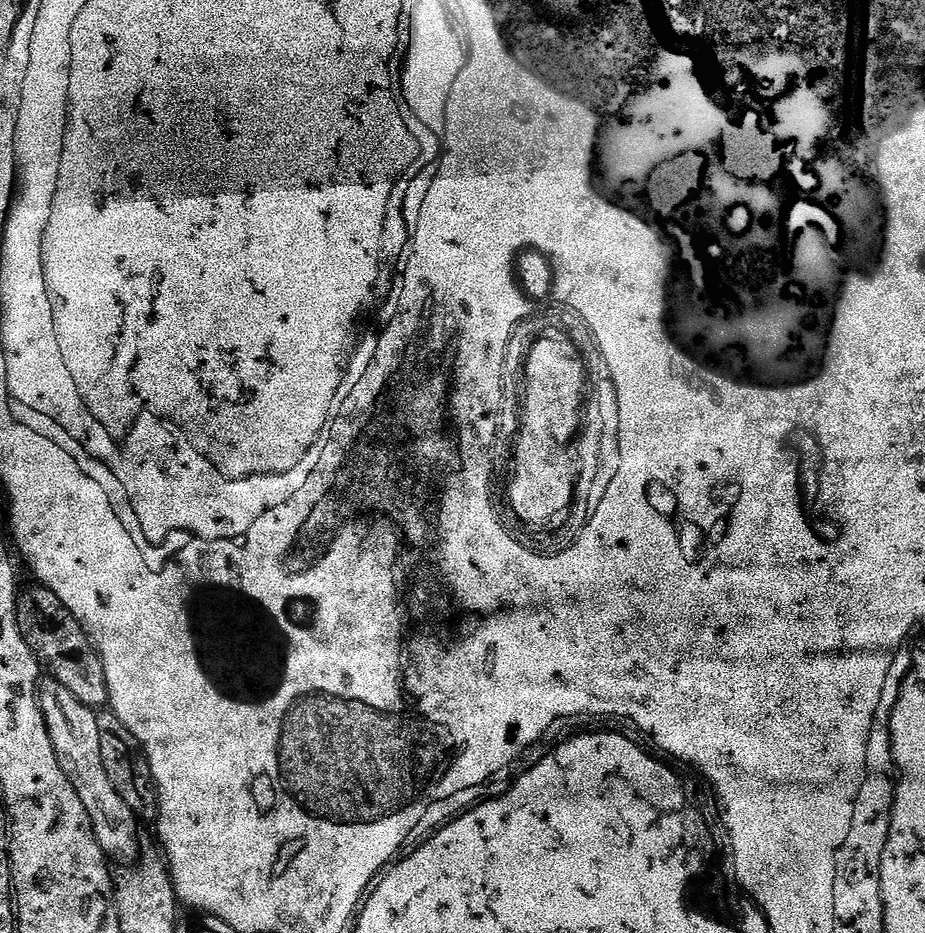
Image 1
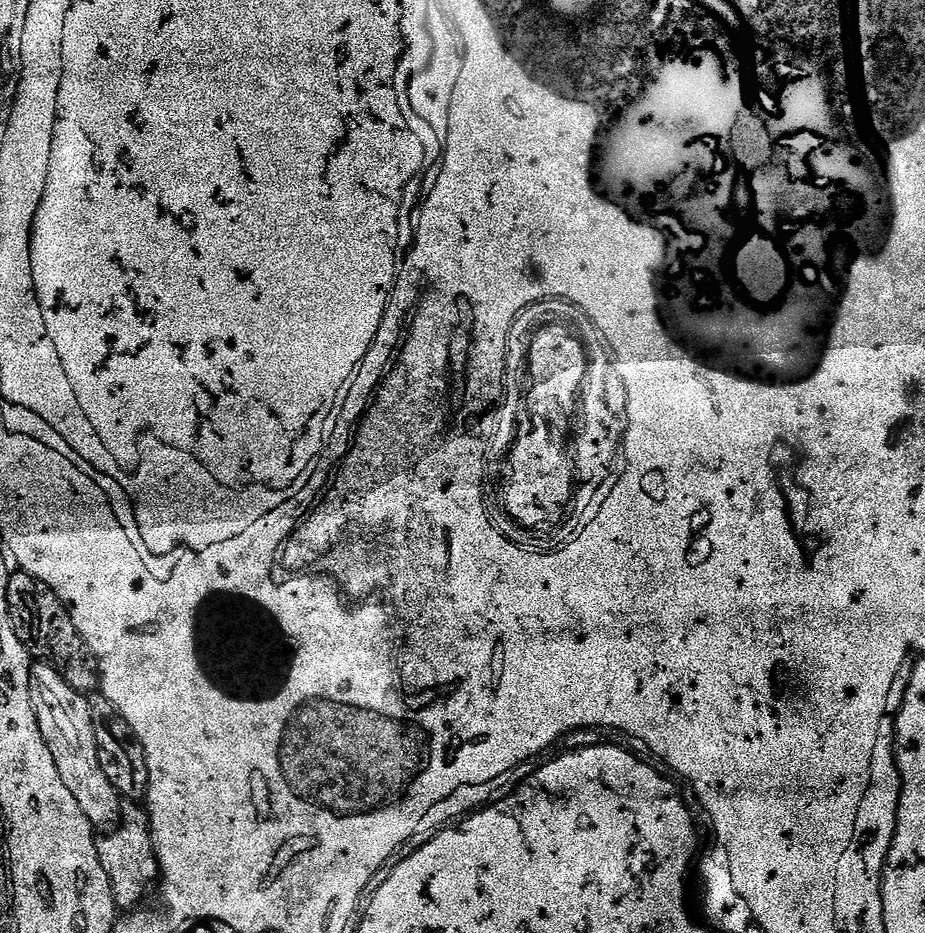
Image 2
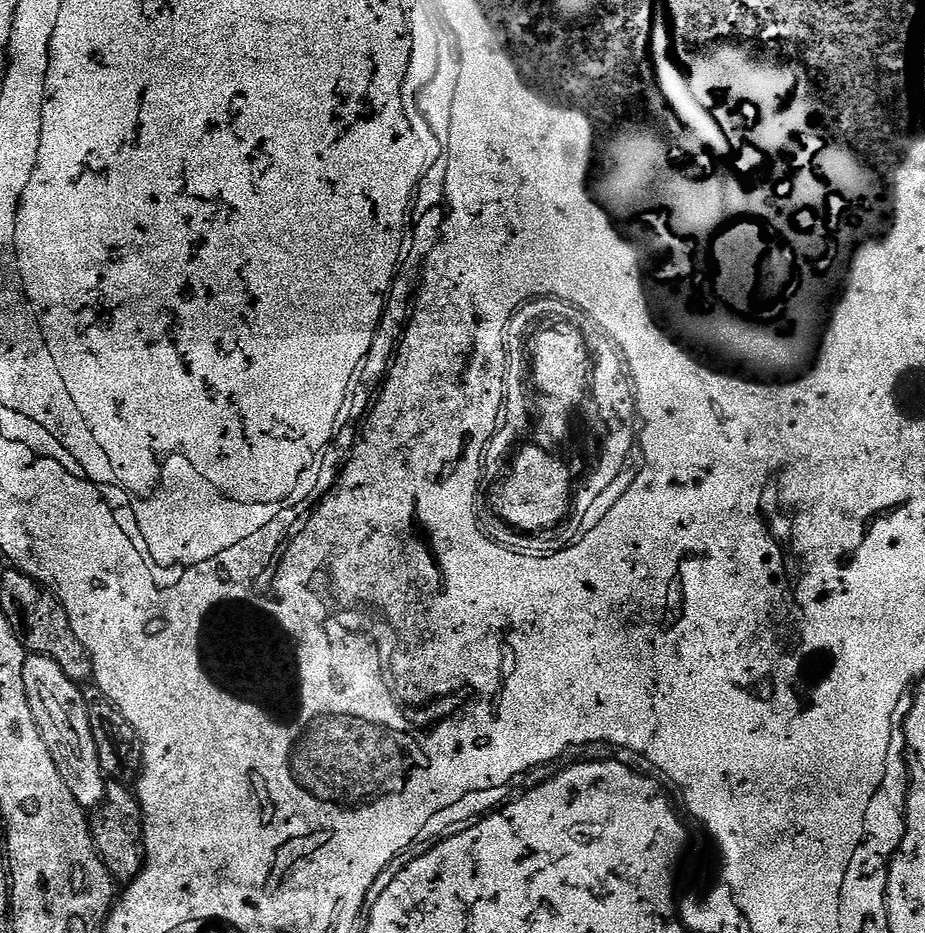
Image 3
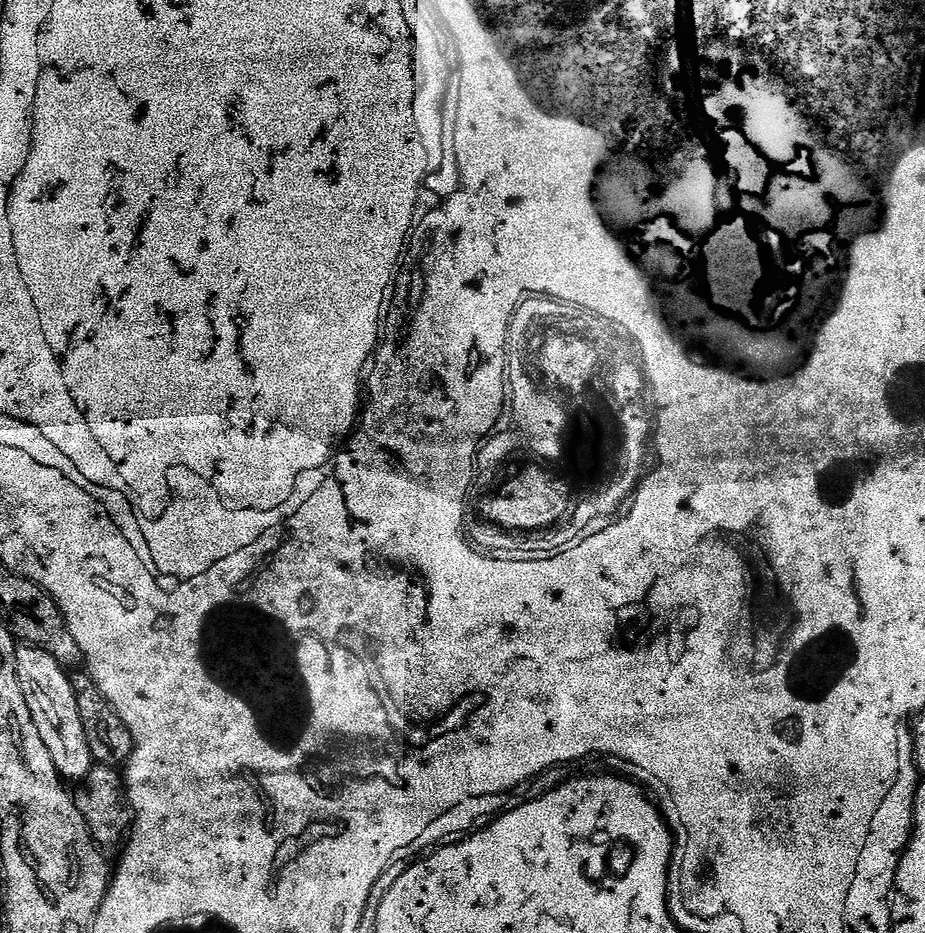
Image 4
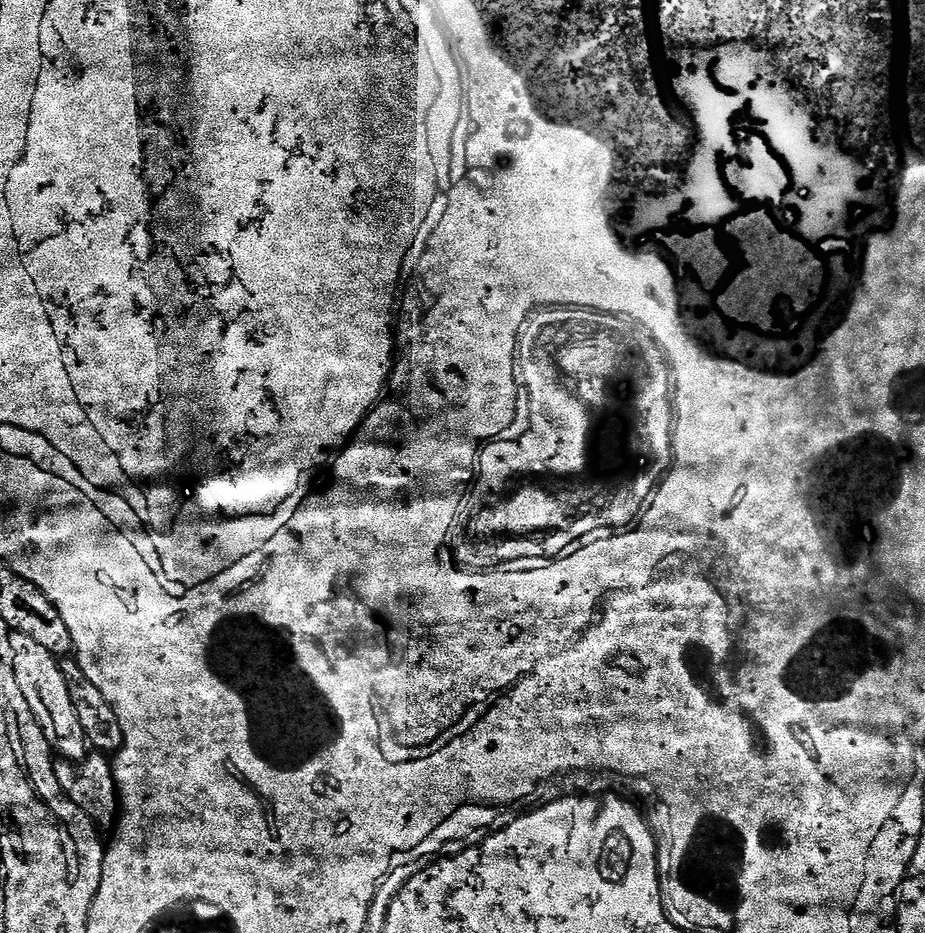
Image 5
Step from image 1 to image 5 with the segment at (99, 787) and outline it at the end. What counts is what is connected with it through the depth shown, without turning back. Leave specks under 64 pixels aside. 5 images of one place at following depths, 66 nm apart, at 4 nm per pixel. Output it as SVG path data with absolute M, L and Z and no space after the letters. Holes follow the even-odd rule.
M9 631L8 641L14 653L14 678L18 678L22 698L26 698L38 726L42 726L42 734L46 734L53 753L65 760L83 760L90 751L90 745L78 722L78 714L74 714L74 702L70 702L66 678L62 678L60 660L54 658L46 646L38 646L38 642L26 634Z

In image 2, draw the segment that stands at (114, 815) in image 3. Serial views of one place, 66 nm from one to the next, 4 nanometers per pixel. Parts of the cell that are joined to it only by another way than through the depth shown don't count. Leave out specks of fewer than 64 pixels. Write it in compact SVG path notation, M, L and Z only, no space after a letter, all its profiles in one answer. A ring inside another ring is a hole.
M136 802L121 803L119 821L107 836L108 840L101 839L96 849L102 870L106 870L106 878L110 878L110 890L114 894L116 907L120 910L139 909L145 903L143 900L147 898L148 891L151 888L153 891L160 872L147 811Z

